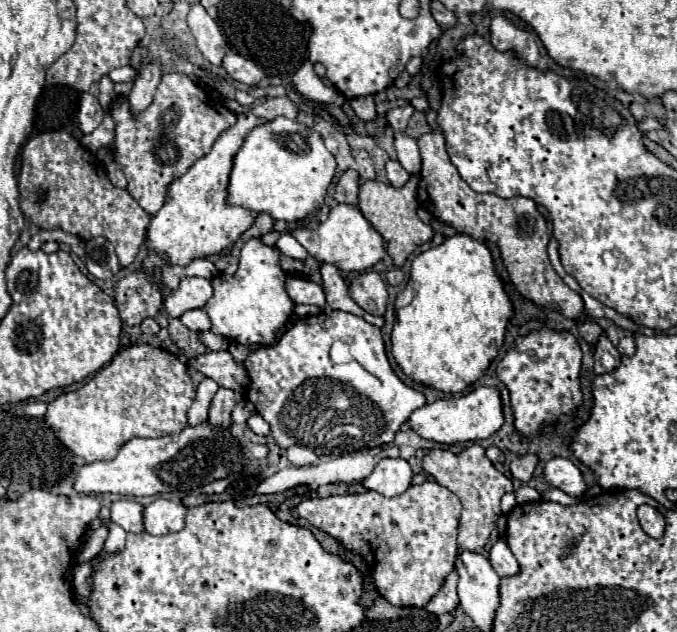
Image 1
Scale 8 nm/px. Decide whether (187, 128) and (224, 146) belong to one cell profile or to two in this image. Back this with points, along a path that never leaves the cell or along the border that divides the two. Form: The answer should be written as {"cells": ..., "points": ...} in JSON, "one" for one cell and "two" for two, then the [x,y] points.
{"cells":"two","points":[[164,206],[170,184],[186,174],[196,160],[210,153],[218,136],[224,130],[236,124],[237,115]]}

